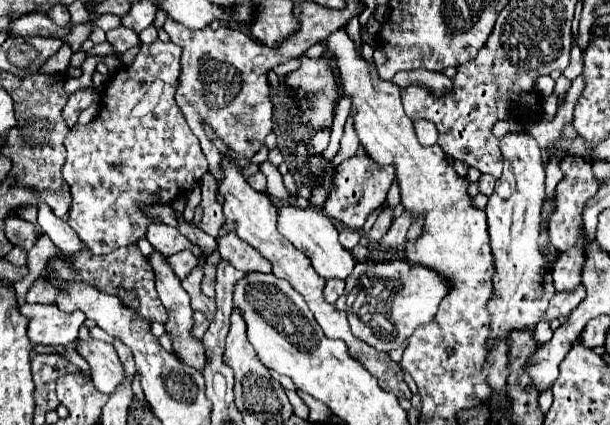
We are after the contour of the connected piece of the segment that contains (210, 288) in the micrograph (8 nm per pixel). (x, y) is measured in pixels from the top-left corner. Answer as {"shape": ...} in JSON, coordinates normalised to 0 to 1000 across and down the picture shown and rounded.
{"shape":[[[352,591],[352,595],[343,600],[343,609],[336,614],[336,628],[333,628],[336,633],[336,652],[333,652],[330,680],[343,699],[352,699],[352,628],[356,628],[359,609],[362,609],[362,600]]]}

